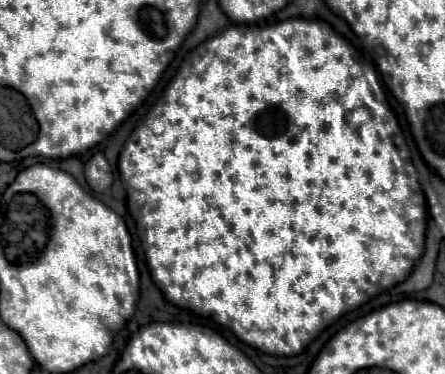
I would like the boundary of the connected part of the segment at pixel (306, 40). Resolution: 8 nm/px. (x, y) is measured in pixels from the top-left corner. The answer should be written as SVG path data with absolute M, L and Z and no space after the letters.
M291 18L278 21L267 26L260 25L231 25L225 31L209 37L207 41L203 41L197 49L191 51L191 55L183 61L179 73L176 74L173 83L169 85L162 96L158 99L152 110L147 115L147 119L143 119L143 123L129 135L121 155L119 155L119 173L121 173L121 181L125 185L127 191L127 212L124 216L128 231L134 242L137 266L139 275L143 273L151 273L155 285L163 291L163 295L175 303L177 307L185 307L195 311L197 315L205 315L211 317L215 323L227 327L229 331L235 333L235 337L239 337L243 343L269 353L269 355L299 355L323 329L327 329L333 321L337 321L343 313L345 314L345 323L363 317L364 311L353 311L357 307L361 307L363 303L367 303L371 297L379 295L381 291L401 283L407 279L407 275L411 273L411 267L417 263L417 259L423 255L423 245L425 245L425 225L427 225L427 203L426 198L421 190L418 182L418 173L410 159L403 160L401 155L410 155L409 147L403 142L401 137L401 149L396 146L393 133L398 132L398 121L396 116L388 104L387 93L380 81L379 75L374 67L355 59L355 51L351 45L347 45L339 35L335 35L335 31L321 19L303 19Z

